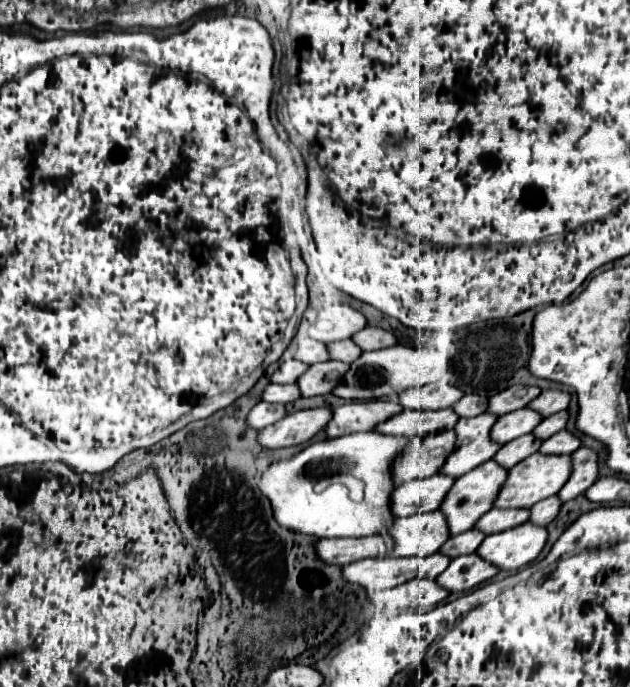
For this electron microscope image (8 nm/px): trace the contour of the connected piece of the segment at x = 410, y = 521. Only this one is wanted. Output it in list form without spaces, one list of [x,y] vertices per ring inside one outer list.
[[[441,511],[395,519],[387,535],[393,539],[391,557],[433,555],[451,537],[447,519]]]

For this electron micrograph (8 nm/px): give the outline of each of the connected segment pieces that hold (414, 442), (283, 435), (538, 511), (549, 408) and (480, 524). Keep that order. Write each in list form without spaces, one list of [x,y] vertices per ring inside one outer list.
[[[441,431],[429,437],[415,437],[409,441],[409,447],[401,453],[397,463],[393,465],[395,481],[407,483],[413,479],[425,479],[437,475],[455,449],[457,435],[451,431]]]
[[[329,407],[297,411],[297,413],[287,415],[281,421],[277,421],[275,425],[261,429],[259,441],[261,441],[261,445],[265,445],[269,449],[301,445],[301,443],[307,443],[309,439],[313,439],[321,429],[325,429],[327,421],[331,417],[333,417],[333,411]]]
[[[549,497],[545,501],[539,501],[531,507],[531,521],[537,521],[537,525],[549,525],[561,511],[561,499]]]
[[[549,389],[543,391],[541,397],[533,399],[533,405],[529,405],[531,409],[537,409],[537,413],[541,413],[543,417],[555,415],[559,411],[565,411],[571,403],[571,395],[567,391],[559,391],[559,389]]]
[[[491,509],[489,513],[485,513],[485,517],[481,517],[481,521],[477,521],[477,529],[487,535],[493,535],[523,525],[527,521],[529,509]]]

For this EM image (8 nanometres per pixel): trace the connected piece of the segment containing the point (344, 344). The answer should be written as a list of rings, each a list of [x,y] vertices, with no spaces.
[[[351,339],[347,341],[335,341],[329,345],[329,353],[331,353],[331,359],[337,359],[337,361],[343,361],[343,363],[351,363],[355,359],[359,359],[359,355],[363,353]]]

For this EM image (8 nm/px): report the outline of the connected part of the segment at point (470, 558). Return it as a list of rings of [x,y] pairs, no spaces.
[[[473,553],[473,555],[463,555],[453,559],[451,565],[435,581],[451,593],[463,593],[495,577],[499,571],[501,571],[499,567],[491,565],[489,561]]]

